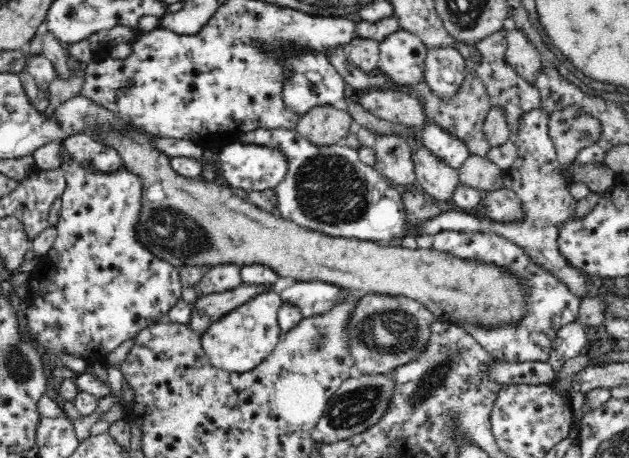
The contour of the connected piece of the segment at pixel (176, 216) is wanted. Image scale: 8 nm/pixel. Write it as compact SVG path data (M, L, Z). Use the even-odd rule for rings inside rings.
M109 134L109 136L96 136L93 137L97 140L103 141L105 145L111 145L115 147L115 151L119 152L122 164L126 166L133 174L136 174L142 180L143 190L149 188L151 184L155 182L160 182L164 187L164 192L166 198L163 202L156 201L154 203L146 203L143 210L139 211L139 220L137 220L137 236L139 236L139 244L145 247L152 255L157 256L161 260L167 261L178 269L203 269L207 264L210 266L220 265L220 264L234 264L242 266L251 266L254 264L259 264L267 266L273 269L273 272L282 278L291 278L295 282L313 282L315 280L333 284L341 288L345 288L351 292L360 292L361 294L367 293L377 293L385 294L393 297L403 296L411 300L415 300L416 303L423 305L427 308L429 312L433 313L435 320L439 320L448 325L461 327L464 329L465 325L481 325L485 329L496 329L497 327L515 327L515 329L522 325L523 317L526 313L526 298L528 296L527 285L521 277L517 277L510 270L503 268L502 266L497 266L496 264L489 264L488 262L483 262L482 260L477 260L476 258L457 258L448 252L443 252L442 250L435 250L434 248L417 248L417 249L407 249L403 247L389 246L388 244L378 244L375 241L365 241L359 239L347 239L344 237L329 236L328 234L317 232L316 230L309 230L308 228L300 227L299 225L291 222L290 220L285 220L283 217L278 216L278 214L270 213L264 211L254 205L253 203L247 201L243 195L239 194L235 189L231 187L223 187L223 185L215 185L215 183L207 183L206 180L194 180L189 177L185 177L175 172L175 169L171 168L169 164L170 157L165 155L165 153L158 151L150 144L150 140L146 136L141 134L131 134L131 136L120 136L120 134Z

